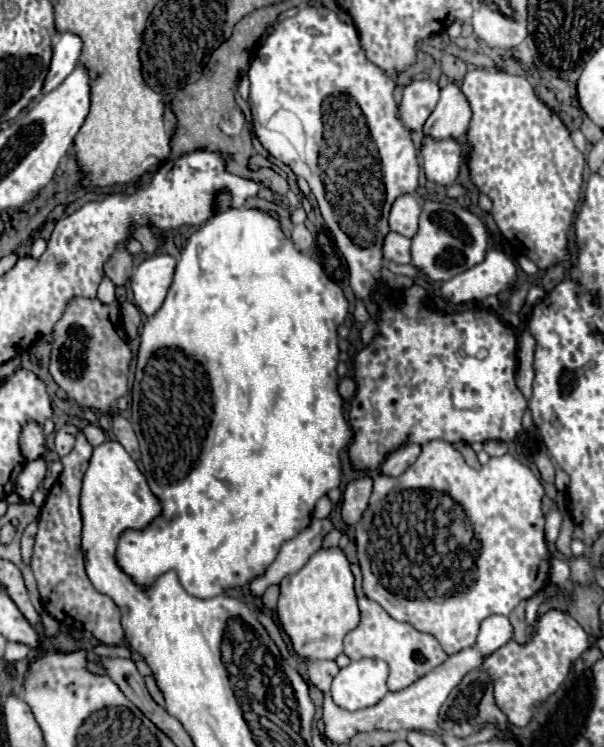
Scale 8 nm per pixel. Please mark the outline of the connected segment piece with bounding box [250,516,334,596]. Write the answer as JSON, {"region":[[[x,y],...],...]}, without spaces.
{"region":[[[326,516],[324,520],[312,520],[308,528],[304,528],[294,540],[288,540],[282,546],[282,552],[278,554],[278,558],[266,568],[264,576],[258,576],[250,582],[250,592],[254,596],[262,596],[264,590],[272,584],[280,584],[282,578],[298,572],[306,560],[322,548],[324,536],[332,530],[332,520],[330,516]]]}

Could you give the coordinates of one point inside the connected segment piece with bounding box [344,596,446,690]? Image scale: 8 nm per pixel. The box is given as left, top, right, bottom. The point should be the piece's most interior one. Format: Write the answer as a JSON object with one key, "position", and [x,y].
{"position":[409,653]}

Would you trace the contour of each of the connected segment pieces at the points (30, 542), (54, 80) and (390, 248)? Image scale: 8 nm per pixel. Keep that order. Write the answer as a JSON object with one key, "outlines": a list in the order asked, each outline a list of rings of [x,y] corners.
{"outlines":[[[[36,522],[28,524],[28,528],[22,534],[22,562],[30,566],[30,558],[32,558],[32,546],[34,546],[34,536],[36,536]]],[[[62,32],[54,38],[54,56],[50,64],[50,72],[46,76],[44,92],[56,88],[78,64],[82,54],[82,38],[74,32]]],[[[390,232],[384,244],[384,260],[394,260],[396,264],[410,264],[412,262],[410,240],[396,232]]]]}

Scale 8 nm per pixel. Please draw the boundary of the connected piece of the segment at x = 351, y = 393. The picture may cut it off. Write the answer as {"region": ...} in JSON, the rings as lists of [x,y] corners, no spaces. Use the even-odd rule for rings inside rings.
{"region":[[[350,376],[342,378],[342,380],[340,380],[340,384],[338,384],[338,392],[340,392],[340,396],[342,396],[342,398],[352,400],[352,398],[356,396],[356,382],[354,382]]]}

